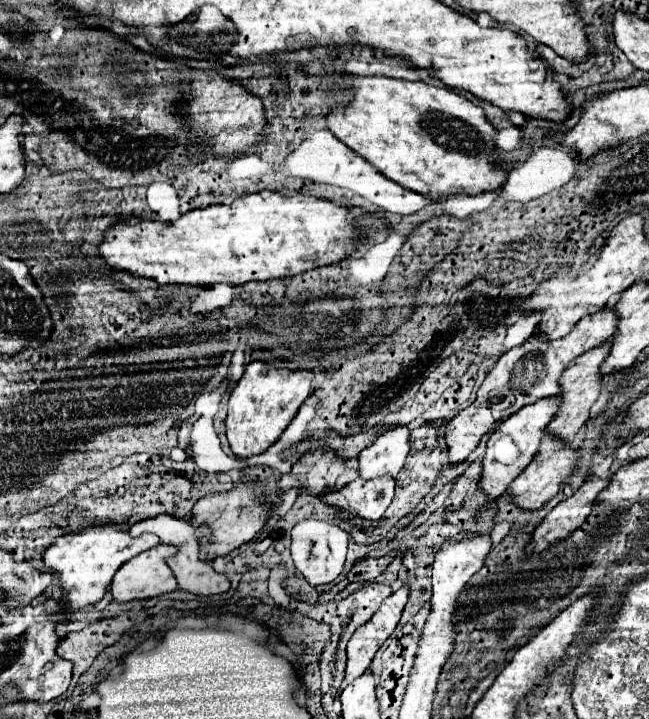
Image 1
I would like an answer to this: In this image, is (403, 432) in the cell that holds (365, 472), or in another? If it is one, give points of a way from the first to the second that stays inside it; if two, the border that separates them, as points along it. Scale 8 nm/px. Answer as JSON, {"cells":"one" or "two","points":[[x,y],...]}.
{"cells":"one","points":[[384,460]]}

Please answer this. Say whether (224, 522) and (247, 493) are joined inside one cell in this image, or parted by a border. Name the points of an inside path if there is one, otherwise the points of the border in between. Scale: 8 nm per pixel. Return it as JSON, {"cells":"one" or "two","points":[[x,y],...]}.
{"cells":"one","points":[[229,511]]}

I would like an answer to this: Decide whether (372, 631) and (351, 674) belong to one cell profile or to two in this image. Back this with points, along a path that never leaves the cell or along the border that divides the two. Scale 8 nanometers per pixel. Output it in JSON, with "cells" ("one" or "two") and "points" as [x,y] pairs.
{"cells":"one","points":[[361,639],[353,652]]}

